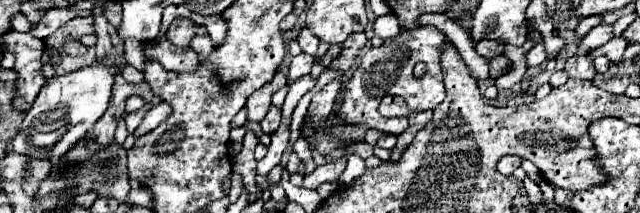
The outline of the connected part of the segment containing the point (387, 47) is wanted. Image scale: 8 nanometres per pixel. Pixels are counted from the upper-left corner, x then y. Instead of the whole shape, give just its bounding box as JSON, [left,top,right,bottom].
[339,25,445,135]

